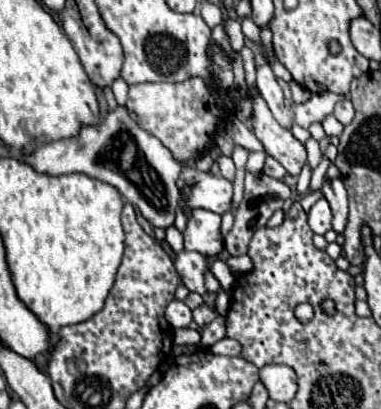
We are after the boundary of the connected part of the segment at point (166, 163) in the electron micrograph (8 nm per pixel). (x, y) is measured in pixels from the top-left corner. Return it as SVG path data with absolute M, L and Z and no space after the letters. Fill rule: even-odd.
M117 107L97 127L83 127L79 137L61 139L35 147L31 153L17 153L17 161L29 163L37 173L45 175L71 175L85 173L93 179L113 185L119 193L133 203L141 215L155 227L169 227L175 221L175 207L179 205L179 189L175 185L181 163L177 163L171 151L153 135L143 131L127 113L125 107Z

